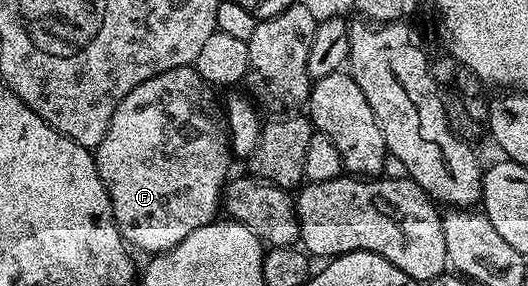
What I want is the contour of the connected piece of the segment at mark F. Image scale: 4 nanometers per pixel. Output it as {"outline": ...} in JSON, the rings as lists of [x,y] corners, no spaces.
{"outline":[[[191,66],[186,68],[174,68],[165,74],[151,76],[145,82],[141,82],[141,86],[137,86],[133,90],[129,90],[129,94],[125,94],[121,106],[117,106],[117,110],[109,122],[109,130],[105,130],[105,138],[101,138],[101,142],[93,150],[97,174],[101,176],[101,182],[105,186],[105,190],[111,199],[115,224],[119,227],[119,233],[123,235],[124,241],[126,241],[132,249],[140,248],[141,251],[147,252],[146,254],[168,252],[170,248],[175,248],[181,242],[185,242],[185,238],[189,238],[189,234],[193,234],[193,230],[212,223],[212,221],[220,215],[225,185],[229,180],[227,167],[230,166],[231,160],[233,161],[233,153],[227,139],[225,112],[221,107],[220,101],[219,104],[215,101],[214,94],[216,95],[212,85],[206,84],[204,80],[197,75],[194,67]]]}

